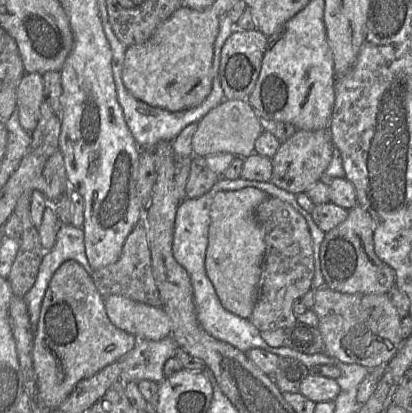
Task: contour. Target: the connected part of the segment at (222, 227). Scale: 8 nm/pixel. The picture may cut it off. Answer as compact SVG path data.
M257 188L219 191L210 210L210 227L205 269L222 306L229 312L249 319L259 294L266 252L265 231L258 223L255 210L269 195Z

